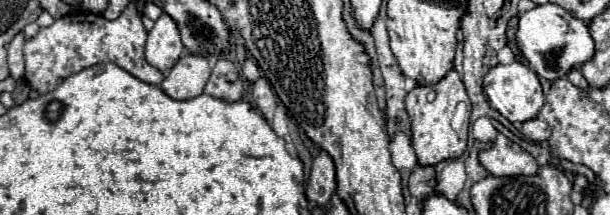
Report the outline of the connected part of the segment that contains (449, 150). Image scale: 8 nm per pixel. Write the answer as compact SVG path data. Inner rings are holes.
M451 70L439 84L435 84L435 94L431 98L431 88L427 86L415 86L407 98L405 108L411 120L411 144L417 154L417 160L421 166L435 166L449 158L459 158L467 148L467 128L461 128L455 132L451 128L451 116L455 114L455 108L459 102L465 102L469 106L469 98L465 94L465 86L459 80L457 72Z

